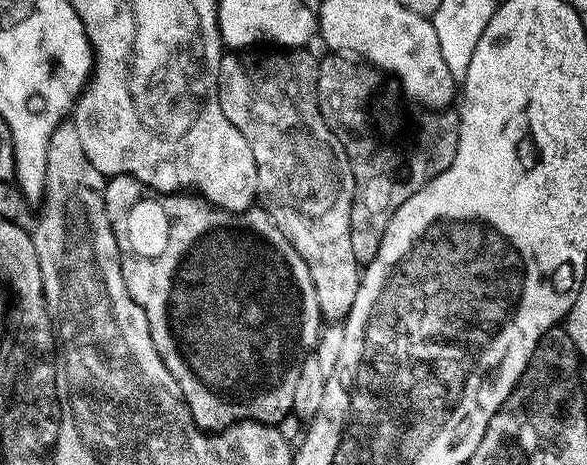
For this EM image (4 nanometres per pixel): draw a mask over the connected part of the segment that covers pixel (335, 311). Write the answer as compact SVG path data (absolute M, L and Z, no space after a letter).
M289 48L284 52L265 52L269 54L257 54L261 52L225 52L221 55L219 64L219 76L217 77L217 95L219 104L223 108L223 116L243 132L243 140L251 144L251 156L255 156L257 165L257 198L260 209L265 210L271 216L271 220L287 236L287 240L303 256L307 268L311 272L311 280L315 280L315 296L319 296L319 308L322 319L338 318L344 320L349 317L351 304L355 304L355 292L361 283L362 271L359 263L355 260L355 252L351 252L351 220L355 217L355 195L357 192L357 180L353 177L353 169L349 163L347 152L343 144L332 135L331 130L324 123L324 118L320 114L320 104L317 100L317 74L318 59L312 53L301 48Z

